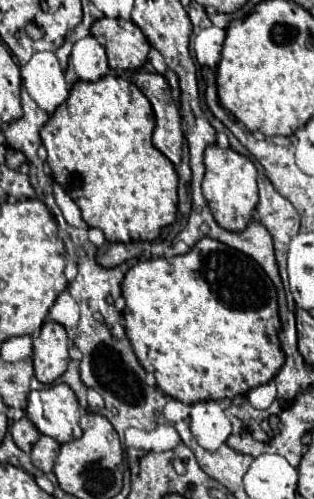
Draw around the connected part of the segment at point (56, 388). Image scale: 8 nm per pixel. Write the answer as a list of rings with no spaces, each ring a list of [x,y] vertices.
[[[54,384],[46,390],[32,390],[28,396],[26,416],[34,426],[64,444],[82,436],[78,426],[80,406],[74,390],[68,384]]]

